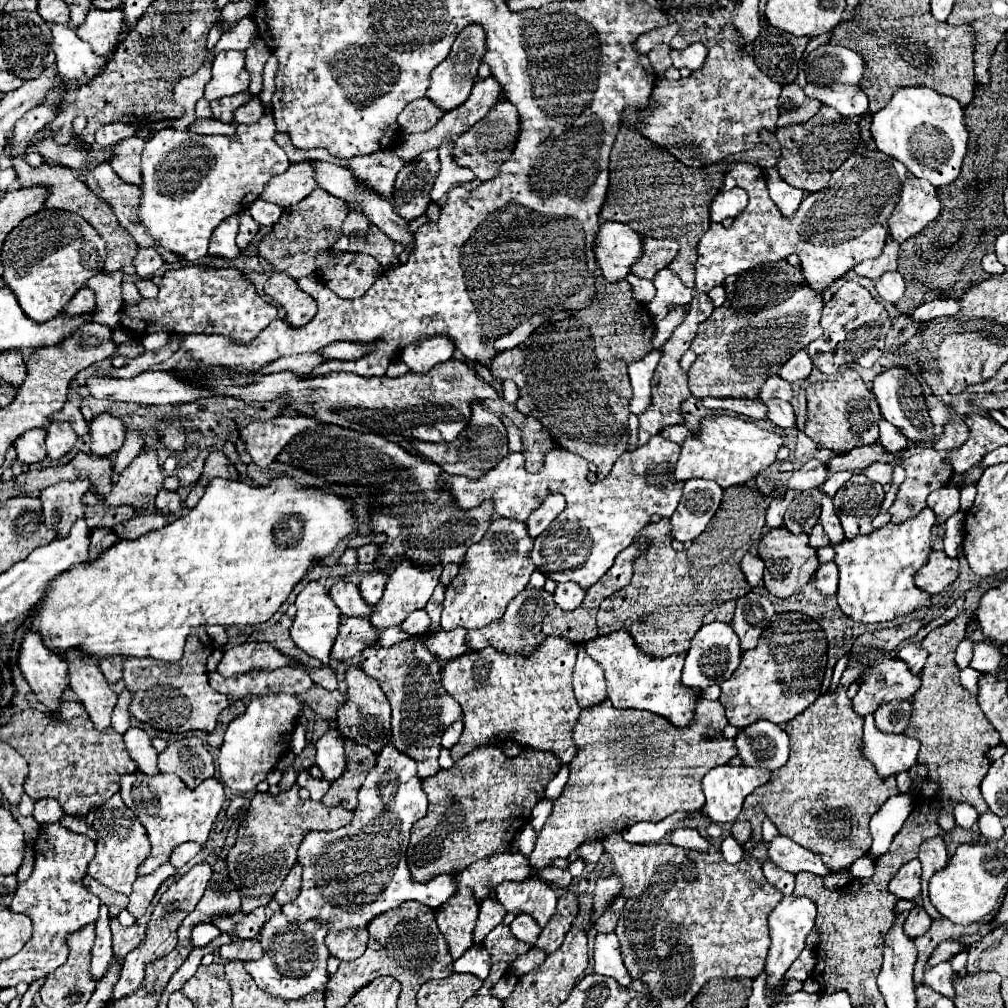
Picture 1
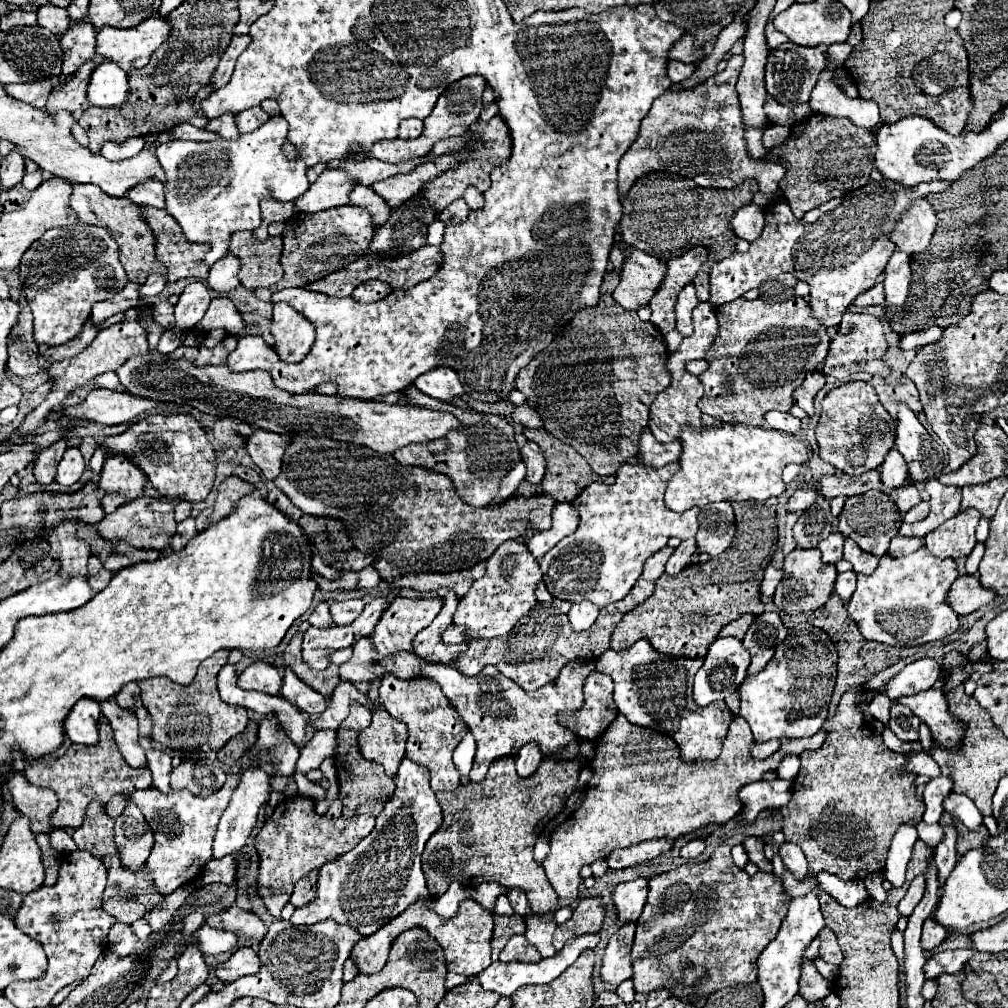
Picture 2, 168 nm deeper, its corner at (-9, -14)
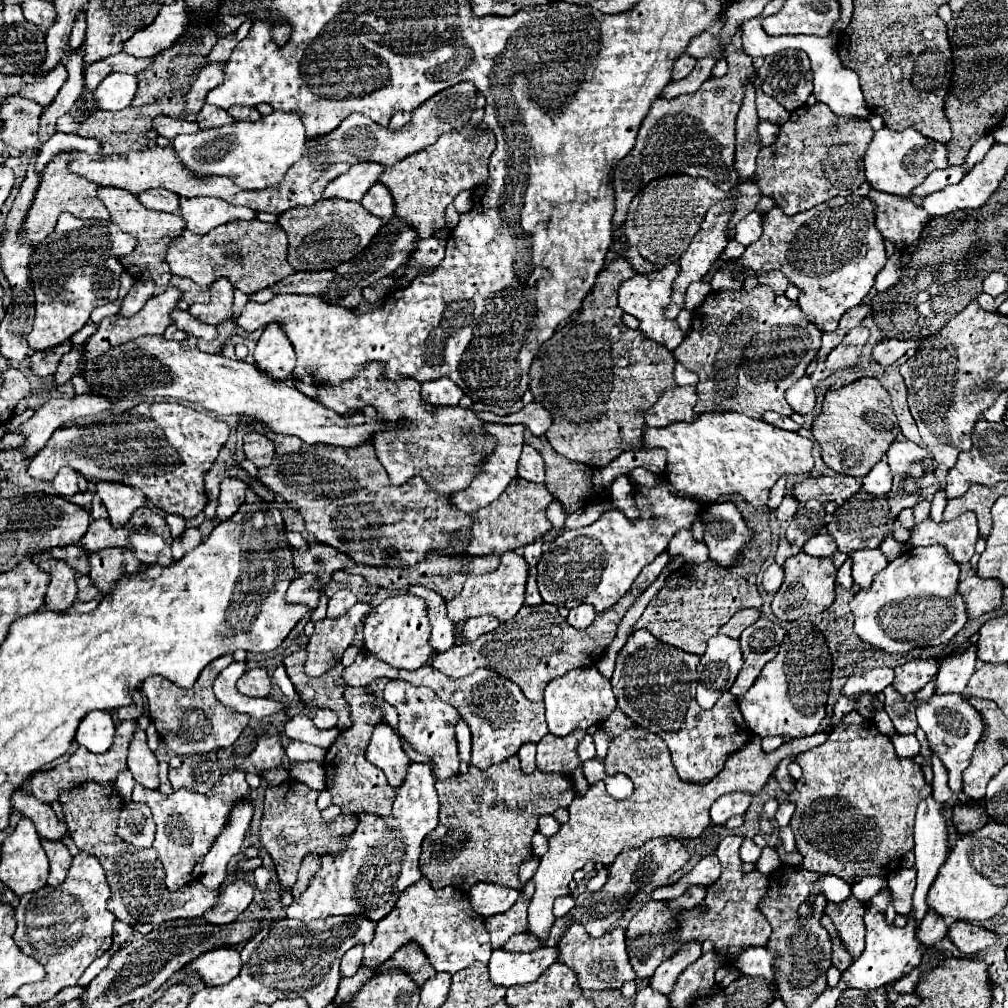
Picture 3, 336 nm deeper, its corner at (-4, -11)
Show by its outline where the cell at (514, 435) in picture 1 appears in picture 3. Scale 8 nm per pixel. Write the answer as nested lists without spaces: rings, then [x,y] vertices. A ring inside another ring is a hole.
[[[523,444],[523,454],[519,460],[519,476],[529,480],[529,482],[543,482],[545,480],[545,468],[543,468],[543,460],[541,454],[531,448],[529,444]]]

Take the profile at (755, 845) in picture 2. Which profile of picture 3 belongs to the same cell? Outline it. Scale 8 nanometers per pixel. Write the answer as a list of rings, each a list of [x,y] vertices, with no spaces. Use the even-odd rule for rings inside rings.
[[[765,846],[765,848],[763,848],[763,852],[761,852],[761,858],[757,860],[757,866],[755,866],[755,868],[757,868],[761,874],[769,876],[769,874],[773,874],[779,866],[781,866],[779,854],[777,854],[773,848]]]

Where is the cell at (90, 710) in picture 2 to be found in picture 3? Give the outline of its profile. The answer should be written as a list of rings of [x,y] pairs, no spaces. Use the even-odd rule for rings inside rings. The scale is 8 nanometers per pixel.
[[[95,710],[81,720],[75,740],[89,752],[105,752],[113,744],[113,734],[115,734],[115,724],[111,720],[111,714]]]

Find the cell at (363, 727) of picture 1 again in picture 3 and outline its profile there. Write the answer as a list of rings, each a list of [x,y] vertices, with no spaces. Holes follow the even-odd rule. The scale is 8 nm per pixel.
[[[385,722],[377,724],[377,728],[373,730],[373,736],[365,750],[365,758],[385,772],[393,788],[401,786],[407,766],[411,762],[407,752],[403,750],[401,736]]]

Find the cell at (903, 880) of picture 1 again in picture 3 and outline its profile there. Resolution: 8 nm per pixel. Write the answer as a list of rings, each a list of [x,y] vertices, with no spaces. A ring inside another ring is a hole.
[[[897,868],[887,876],[889,890],[893,894],[893,906],[897,914],[909,916],[911,898],[915,890],[915,868]]]

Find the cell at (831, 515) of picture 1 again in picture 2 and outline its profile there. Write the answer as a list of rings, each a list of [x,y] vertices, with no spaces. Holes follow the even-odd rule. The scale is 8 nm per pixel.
[[[846,539],[846,543],[844,543],[844,559],[852,563],[852,569],[854,569],[856,573],[864,573],[864,575],[874,573],[874,569],[876,569],[878,563],[880,563],[880,557],[864,553],[854,541],[848,541],[848,539]]]

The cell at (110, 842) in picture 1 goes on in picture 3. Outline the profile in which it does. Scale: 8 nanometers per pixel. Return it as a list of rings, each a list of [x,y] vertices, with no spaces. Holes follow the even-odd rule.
[[[129,802],[121,808],[117,834],[135,848],[151,848],[155,838],[155,822],[151,810],[141,802]]]

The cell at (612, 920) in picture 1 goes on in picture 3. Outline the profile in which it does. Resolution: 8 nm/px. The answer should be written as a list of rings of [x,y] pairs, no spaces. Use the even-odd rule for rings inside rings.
[[[571,924],[559,942],[559,962],[575,970],[579,978],[579,986],[589,990],[621,988],[625,982],[635,980],[635,972],[629,964],[625,950],[625,930],[621,926],[613,928],[611,932],[605,932],[601,938],[591,938],[587,936],[583,926]]]

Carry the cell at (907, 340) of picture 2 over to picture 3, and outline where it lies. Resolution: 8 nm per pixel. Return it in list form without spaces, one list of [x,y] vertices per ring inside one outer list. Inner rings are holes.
[[[883,340],[879,346],[875,346],[873,350],[873,358],[881,364],[881,366],[889,366],[893,362],[897,362],[903,354],[907,354],[907,350],[917,348],[917,340]]]

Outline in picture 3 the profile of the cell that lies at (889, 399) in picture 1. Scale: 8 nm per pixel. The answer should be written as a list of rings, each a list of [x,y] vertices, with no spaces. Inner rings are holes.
[[[907,438],[895,440],[889,446],[887,462],[893,474],[893,488],[887,494],[887,502],[893,516],[897,516],[903,508],[913,508],[917,504],[919,490],[935,484],[935,466],[929,450]]]

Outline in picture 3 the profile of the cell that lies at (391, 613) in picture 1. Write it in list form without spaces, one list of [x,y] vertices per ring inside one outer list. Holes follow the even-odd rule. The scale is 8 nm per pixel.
[[[411,594],[391,596],[383,600],[377,608],[373,606],[369,616],[365,618],[363,634],[365,634],[365,648],[393,668],[415,670],[427,664],[427,660],[433,656],[433,650],[427,642],[431,634],[431,624],[425,612],[425,602]]]

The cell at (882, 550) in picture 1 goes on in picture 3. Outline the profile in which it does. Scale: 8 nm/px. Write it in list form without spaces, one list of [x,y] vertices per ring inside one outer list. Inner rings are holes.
[[[909,548],[877,572],[869,588],[859,588],[853,596],[851,612],[855,616],[855,632],[861,640],[889,654],[909,652],[915,646],[945,644],[967,620],[965,602],[957,592],[957,584],[959,566],[949,560],[945,548]]]

